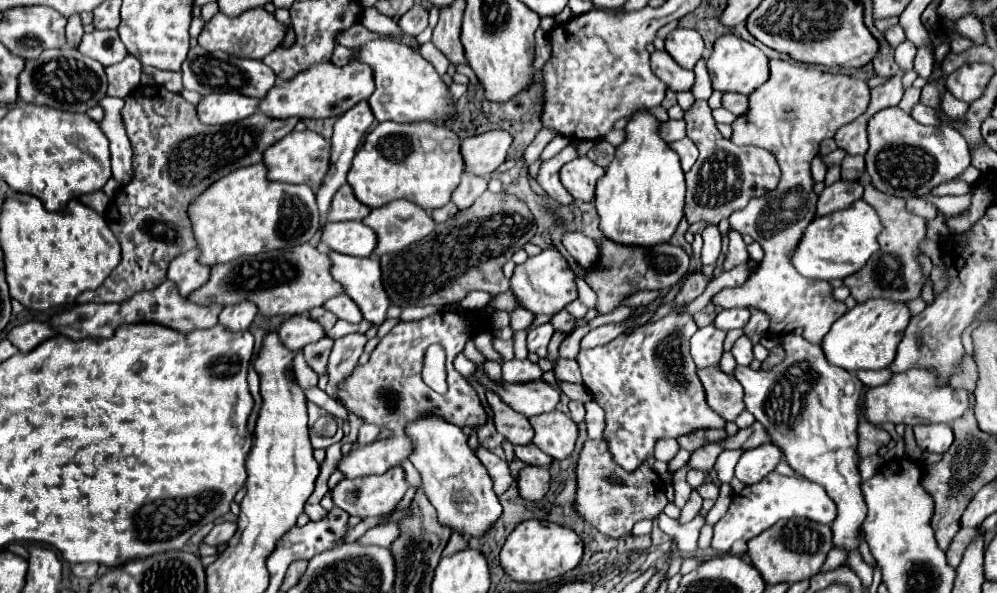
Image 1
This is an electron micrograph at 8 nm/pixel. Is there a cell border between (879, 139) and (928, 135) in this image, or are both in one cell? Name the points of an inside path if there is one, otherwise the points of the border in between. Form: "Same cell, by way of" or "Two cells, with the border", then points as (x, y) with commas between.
Same cell, by way of (904, 131)

